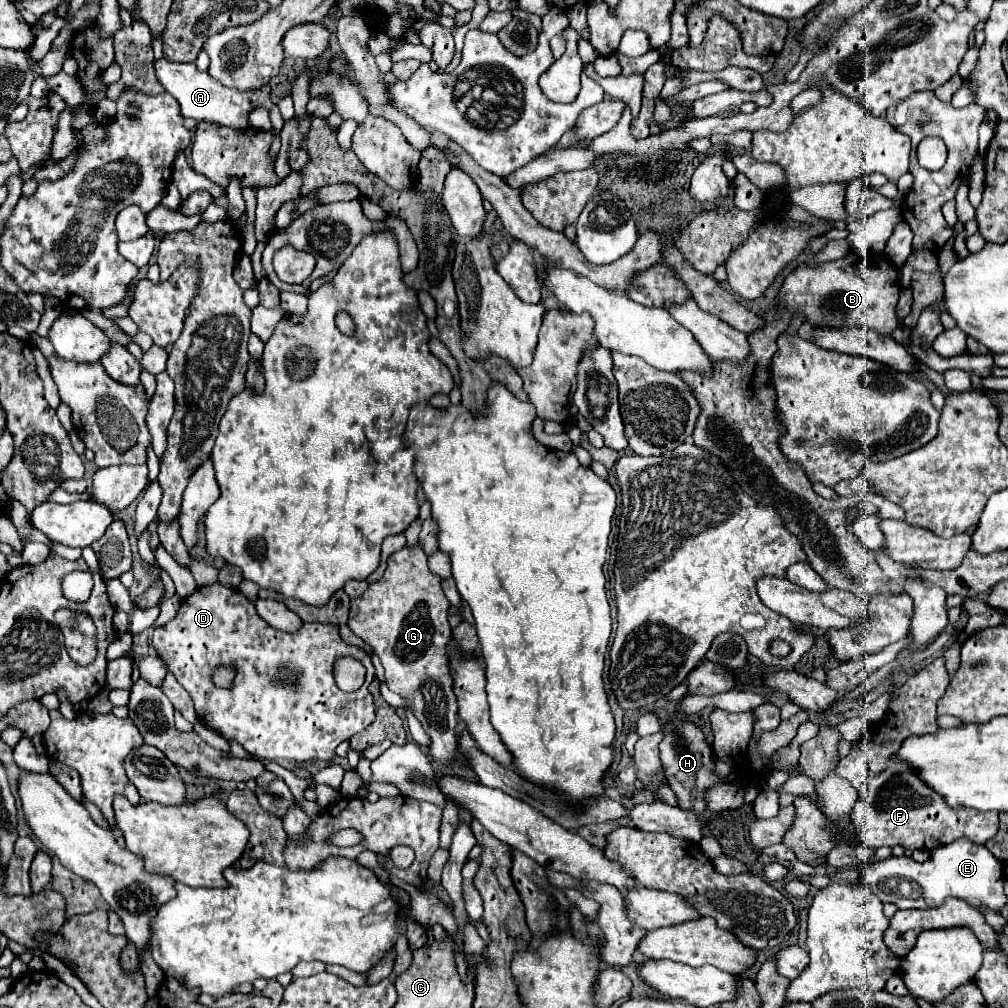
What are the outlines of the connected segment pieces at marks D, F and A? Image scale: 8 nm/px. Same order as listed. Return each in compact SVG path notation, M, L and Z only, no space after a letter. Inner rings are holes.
M220 582L198 588L192 596L184 598L180 610L174 620L154 630L152 646L158 656L166 662L168 670L174 674L178 684L190 694L196 714L202 724L220 732L226 738L232 738L244 746L258 760L290 760L290 762L306 762L306 760L332 760L334 748L352 738L354 734L366 730L374 722L374 700L368 692L370 682L374 680L374 666L370 656L356 648L348 646L334 624L318 624L304 622L296 632L282 632L272 628L268 622L260 620L254 604L244 598L236 588L222 586ZM340 656L358 658L368 670L366 682L356 692L338 690L332 674L334 660ZM220 664L234 664L236 678L230 690L216 688L210 682L210 672Z
M942 658L926 664L916 676L908 678L908 682L894 692L886 720L868 724L862 740L858 740L850 754L838 762L838 768L834 768L834 772L848 780L858 792L858 800L852 808L852 822L862 844L870 848L892 848L900 844L906 850L934 850L958 838L970 838L976 844L986 844L986 840L996 834L998 812L950 808L942 796L918 780L918 772L914 772L910 764L894 760L894 752L898 752L902 740L910 736L934 734L938 730L936 702L944 694L948 682L950 676Z
M160 58L158 62L154 62L156 66L156 76L160 80L160 84L166 88L166 92L170 92L178 104L180 104L180 112L186 118L194 118L194 120L206 120L206 122L216 122L234 130L244 130L250 126L248 122L248 114L254 110L256 104L252 104L248 100L246 92L238 92L234 88L226 88L222 86L218 80L214 80L208 72L198 72L196 64L176 64L176 62L168 62L166 58Z

